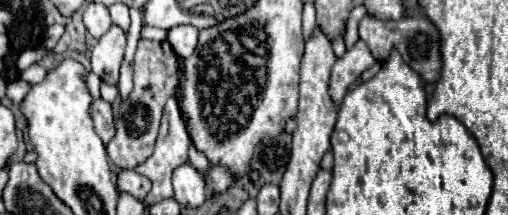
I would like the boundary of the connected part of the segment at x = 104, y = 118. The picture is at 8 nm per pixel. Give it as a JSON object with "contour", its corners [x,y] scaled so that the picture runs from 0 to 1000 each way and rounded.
{"contour":[[[185,465],[185,502],[181,502],[181,558],[185,558],[185,595],[197,623],[201,660],[213,670],[224,633],[224,558],[220,558],[220,493],[209,465]]]}

